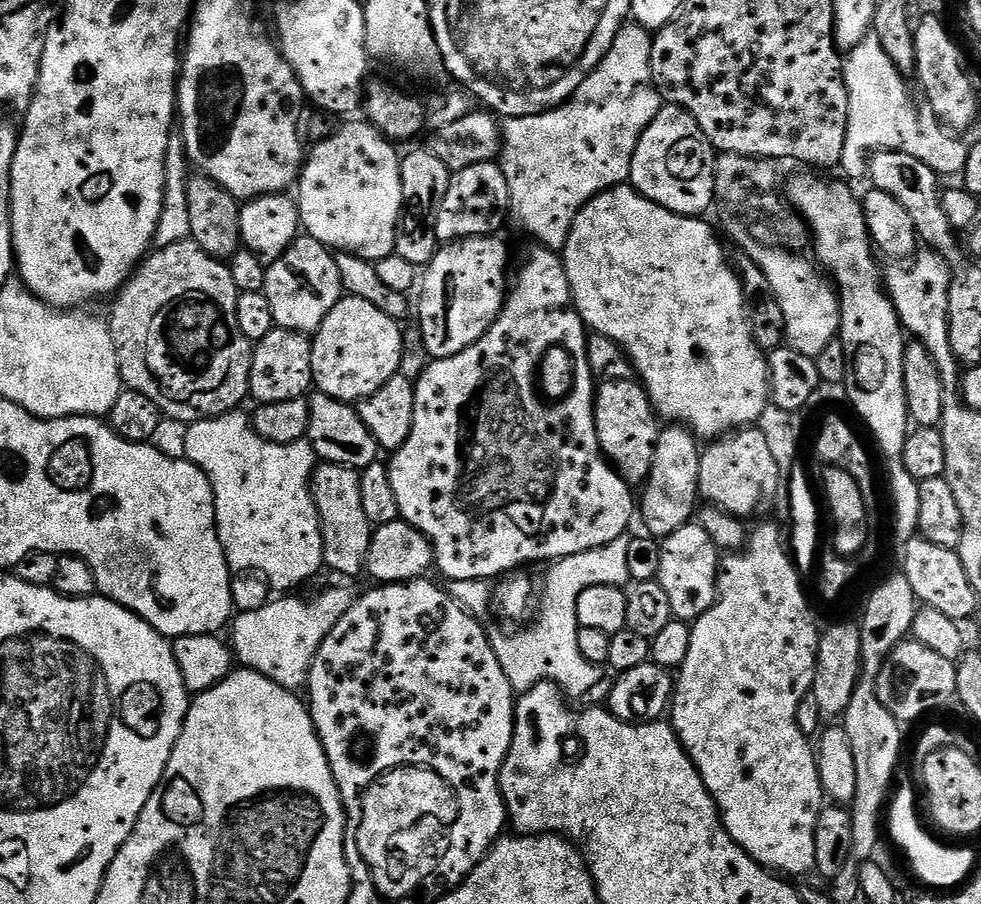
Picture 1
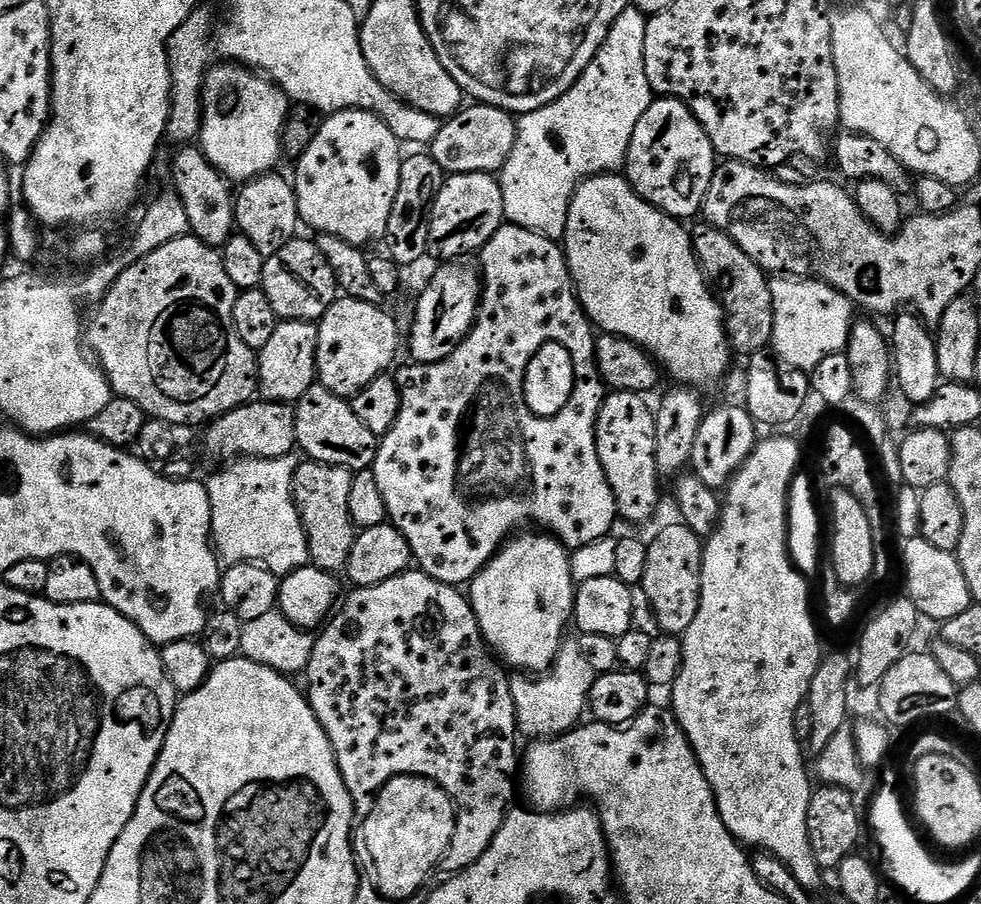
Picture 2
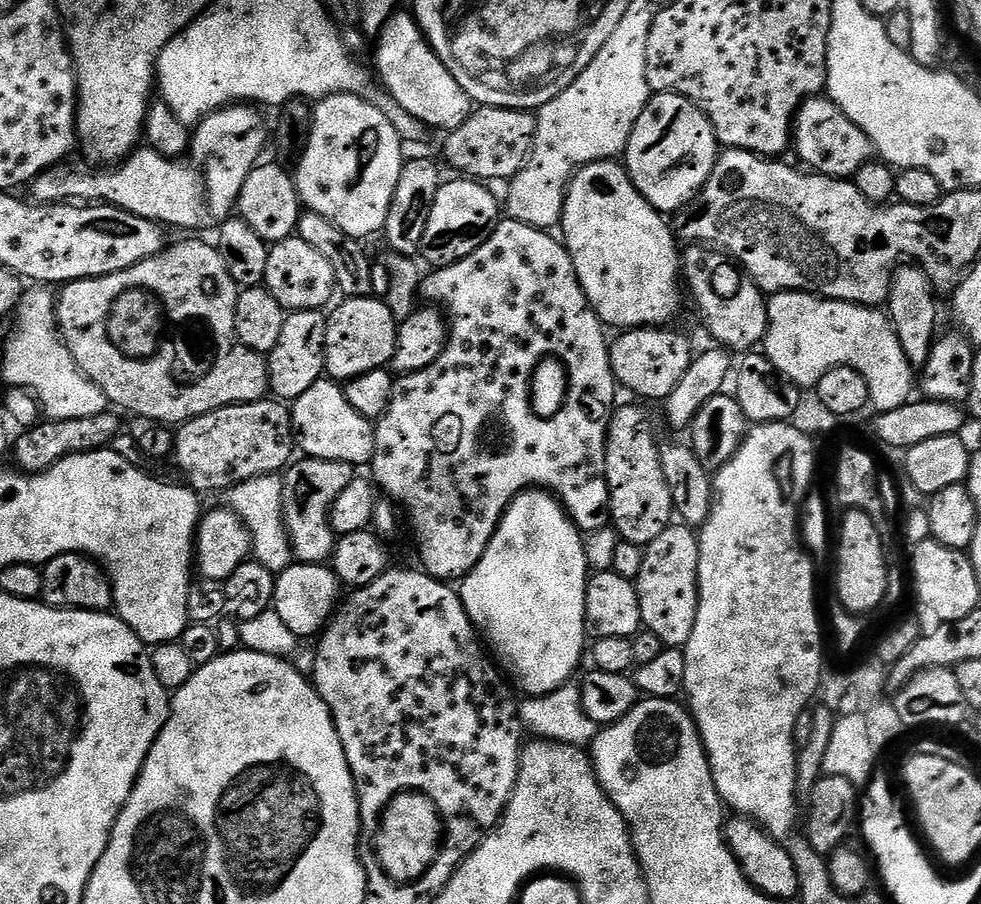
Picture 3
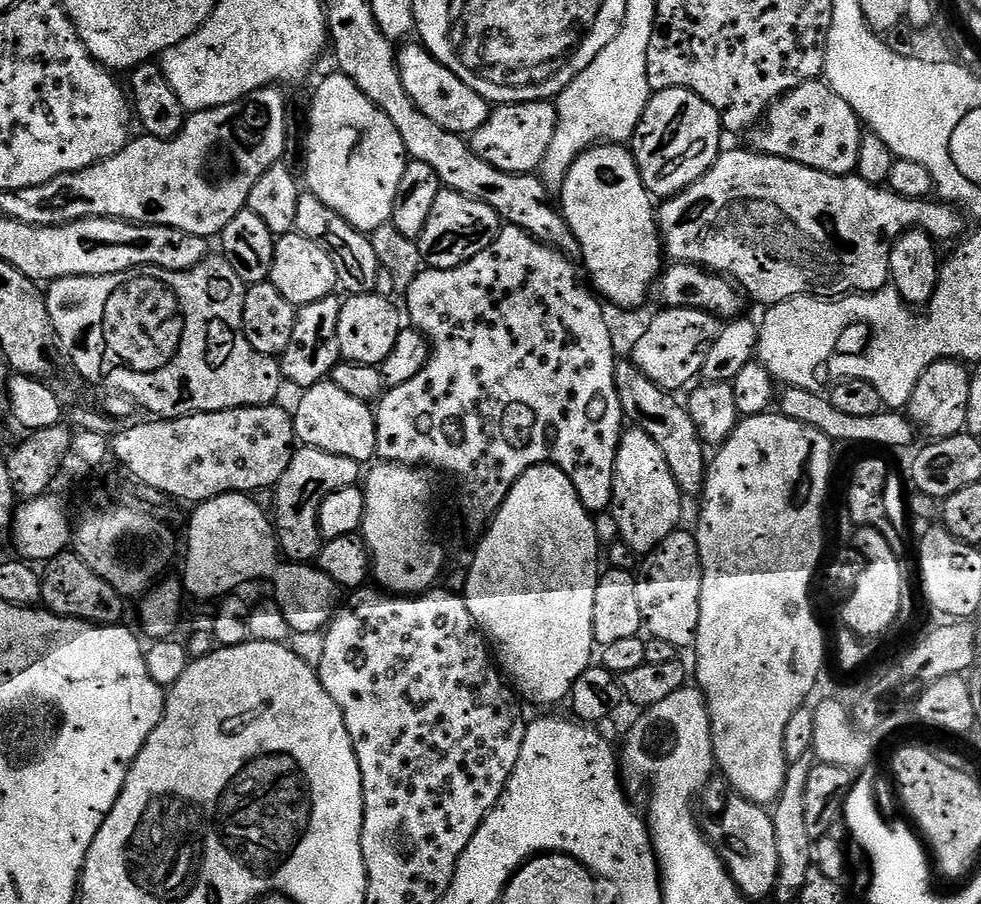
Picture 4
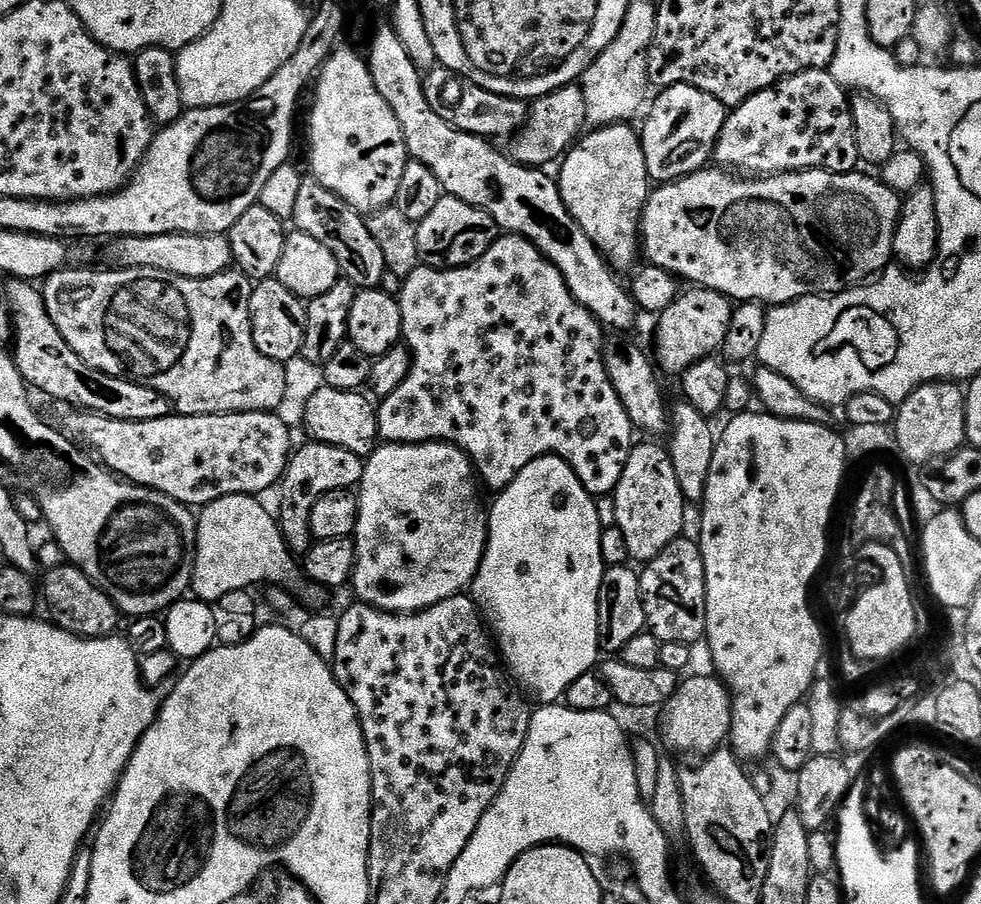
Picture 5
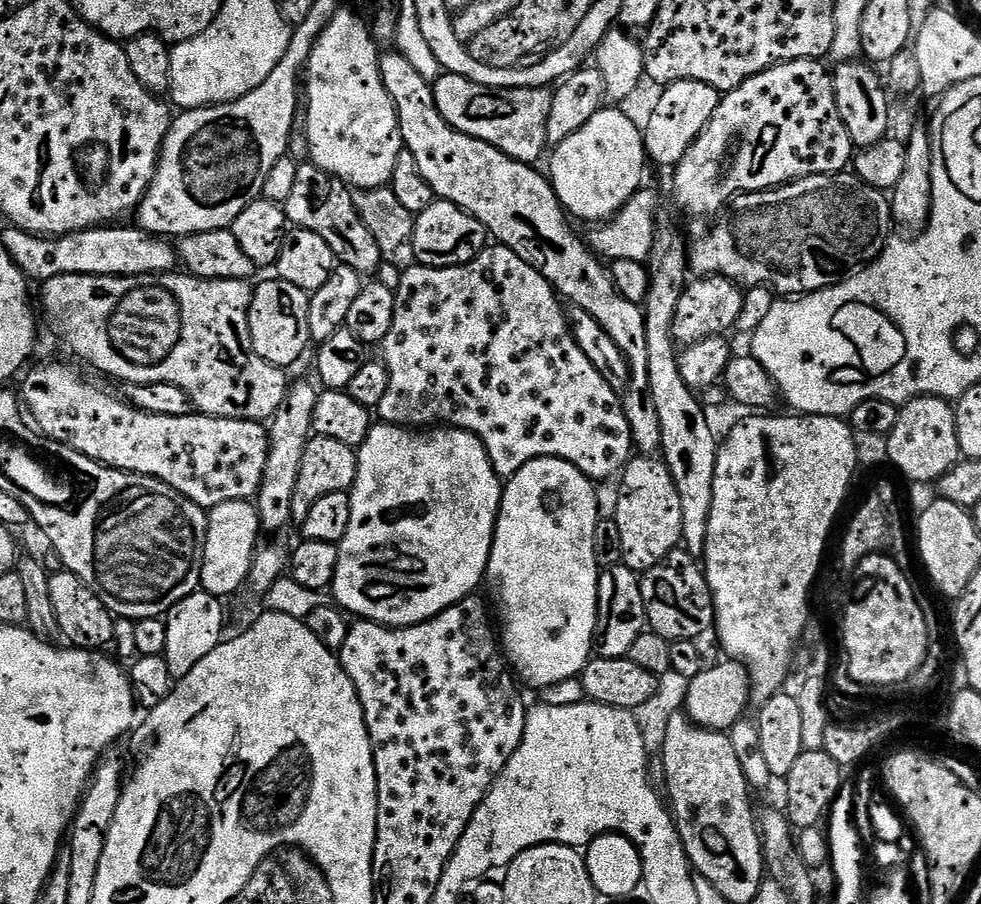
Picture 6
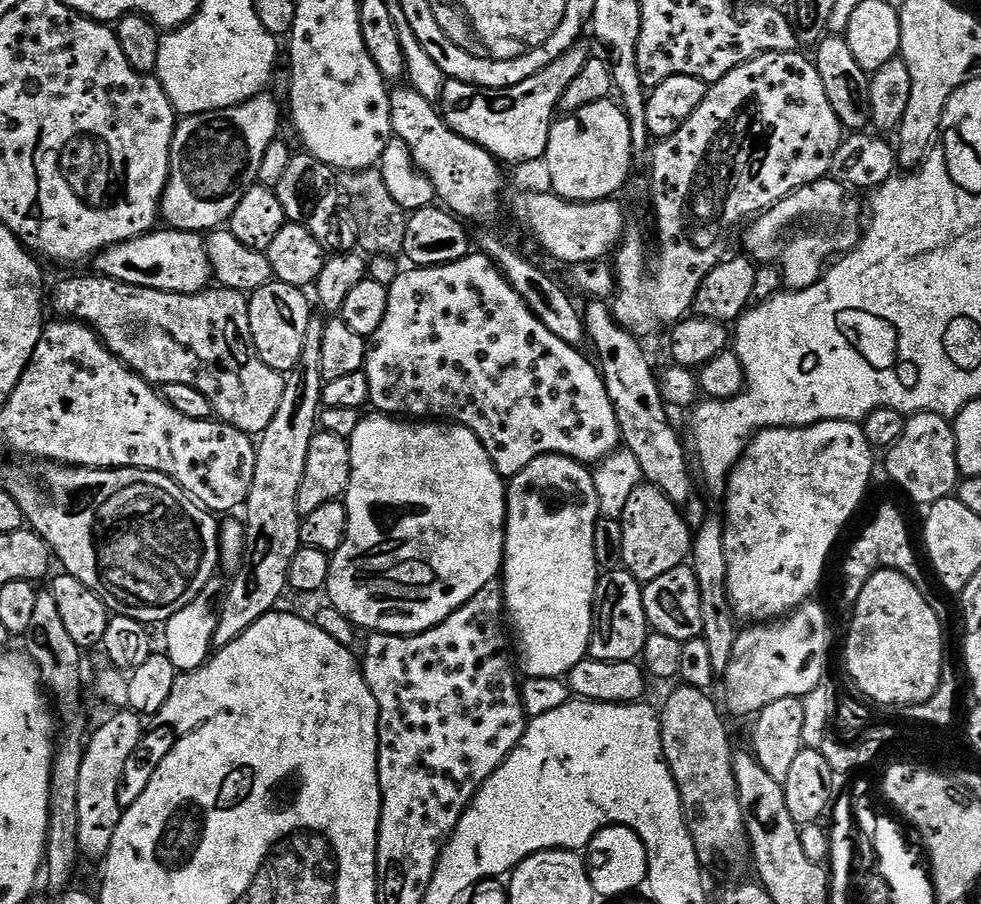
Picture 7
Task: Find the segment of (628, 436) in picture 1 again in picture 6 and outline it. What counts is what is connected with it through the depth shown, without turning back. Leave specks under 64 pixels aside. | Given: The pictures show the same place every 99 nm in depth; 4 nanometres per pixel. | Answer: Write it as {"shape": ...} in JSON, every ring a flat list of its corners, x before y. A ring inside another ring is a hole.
{"shape":[[633,458,624,465,624,471,618,480,614,519,622,533,622,563,634,573,650,571,658,566,658,562,681,547,681,499,674,478,663,459]]}

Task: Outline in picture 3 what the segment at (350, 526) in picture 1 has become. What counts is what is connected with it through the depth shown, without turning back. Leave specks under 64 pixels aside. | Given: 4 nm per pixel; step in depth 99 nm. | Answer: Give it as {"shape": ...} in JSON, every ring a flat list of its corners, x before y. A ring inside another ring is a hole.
{"shape":[[300,458,283,473,284,525,292,543,292,555,302,564,327,565,332,559,338,539,332,529,330,514,334,500,354,479,353,465,346,462]]}

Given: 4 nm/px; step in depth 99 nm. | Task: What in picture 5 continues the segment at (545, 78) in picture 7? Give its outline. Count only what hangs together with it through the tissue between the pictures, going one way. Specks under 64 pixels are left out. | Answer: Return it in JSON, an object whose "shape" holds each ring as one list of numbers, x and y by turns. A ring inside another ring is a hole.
{"shape":[[433,67,423,77,423,86,426,102,433,108,434,114,444,119,450,127,468,132,470,135,483,138,504,135,507,137,524,124,524,119,528,115,529,105,525,101,490,94,482,90,482,86,474,86,474,82,463,80,449,68]]}

